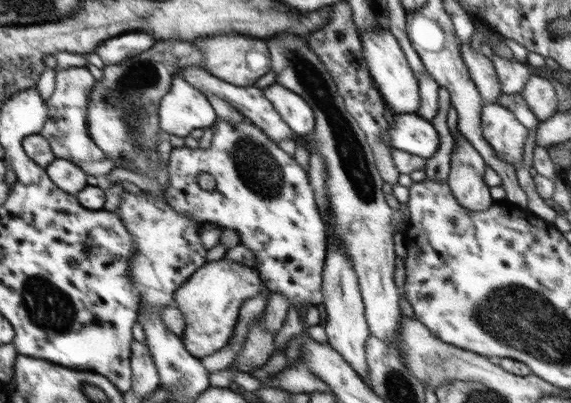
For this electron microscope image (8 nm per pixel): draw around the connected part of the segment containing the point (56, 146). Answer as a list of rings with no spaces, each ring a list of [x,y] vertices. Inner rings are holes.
[[[72,67],[59,71],[56,89],[52,97],[46,101],[48,117],[39,136],[49,142],[51,152],[56,158],[71,161],[86,175],[100,177],[100,175],[110,173],[117,165],[94,144],[88,131],[86,106],[88,106],[88,96],[90,96],[90,89],[94,83],[95,79],[86,67]]]

